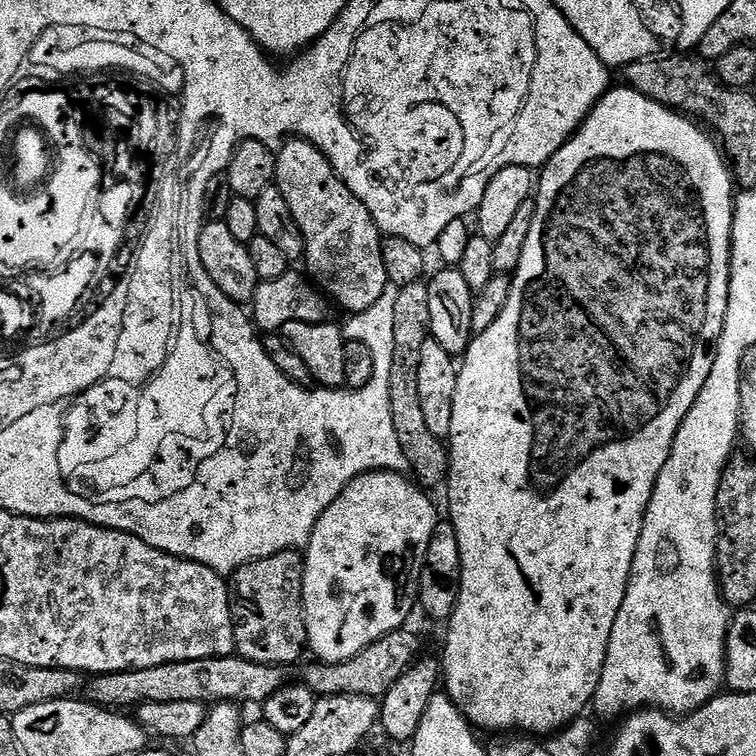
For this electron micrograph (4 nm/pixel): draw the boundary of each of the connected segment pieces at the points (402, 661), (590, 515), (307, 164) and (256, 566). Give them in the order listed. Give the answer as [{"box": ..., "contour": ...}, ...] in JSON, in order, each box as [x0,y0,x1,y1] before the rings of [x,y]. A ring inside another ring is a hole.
[{"box":[299,627,421,698],"contour":[[[407,627],[398,628],[396,631],[378,638],[378,642],[366,646],[366,650],[354,654],[354,658],[350,658],[346,662],[337,664],[305,663],[299,669],[299,671],[301,670],[299,679],[317,698],[325,696],[382,698],[388,693],[390,686],[394,686],[394,682],[398,682],[398,678],[402,678],[402,674],[406,674],[406,670],[410,670],[421,655],[419,638],[408,631]]]},{"box":[442,87,734,738],"contour":[[[613,87],[593,106],[591,114],[576,129],[576,133],[548,159],[547,164],[539,169],[538,183],[534,188],[536,201],[534,226],[530,226],[530,234],[526,238],[526,250],[522,250],[522,262],[516,267],[515,273],[511,277],[510,298],[506,298],[506,307],[503,308],[502,314],[498,314],[498,322],[494,322],[494,326],[490,326],[490,330],[473,335],[471,346],[466,349],[458,364],[460,373],[458,374],[458,390],[454,390],[454,419],[450,422],[450,434],[446,441],[448,450],[446,489],[448,488],[448,512],[452,515],[449,516],[450,522],[458,534],[458,550],[462,554],[462,574],[460,575],[460,593],[456,609],[446,621],[448,637],[444,640],[444,656],[442,655],[442,684],[449,699],[456,704],[472,728],[476,730],[485,728],[488,734],[517,732],[535,734],[537,737],[544,738],[567,728],[583,713],[580,711],[584,707],[587,709],[591,705],[594,694],[598,690],[598,682],[602,678],[602,666],[606,666],[610,630],[614,630],[614,618],[618,618],[618,610],[622,610],[622,598],[626,598],[634,554],[638,546],[638,538],[642,534],[642,522],[650,498],[654,494],[656,479],[658,474],[662,474],[662,466],[666,466],[666,458],[670,458],[670,450],[674,446],[676,435],[686,414],[690,414],[690,406],[694,406],[702,386],[706,386],[706,378],[710,378],[712,358],[726,318],[728,291],[730,290],[730,266],[732,265],[732,201],[734,199],[734,181],[727,159],[719,143],[695,119],[679,112],[673,112],[672,109],[638,94],[633,88],[619,87]]]},{"box":[274,138,390,314],"contour":[[[288,138],[283,141],[282,147],[276,152],[274,186],[282,190],[282,198],[286,198],[290,205],[290,214],[294,214],[298,230],[302,230],[303,263],[308,264],[307,275],[333,305],[341,304],[346,311],[356,314],[370,310],[370,306],[374,306],[374,302],[378,302],[378,298],[382,298],[382,294],[390,286],[386,265],[382,263],[382,233],[370,210],[366,210],[361,200],[348,189],[346,182],[342,182],[331,162],[309,140]]]},{"box":[230,551,308,666],"contour":[[[299,551],[270,554],[270,558],[242,565],[231,573],[230,595],[235,655],[277,666],[299,665],[305,659],[308,631],[304,621],[304,557]]]}]

